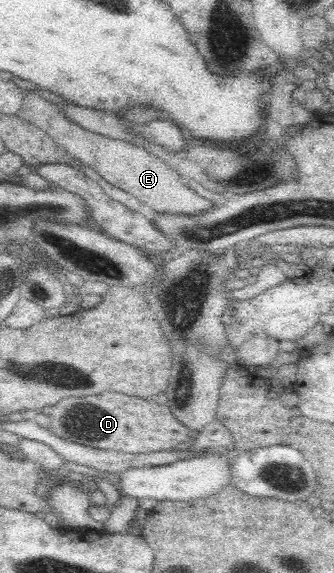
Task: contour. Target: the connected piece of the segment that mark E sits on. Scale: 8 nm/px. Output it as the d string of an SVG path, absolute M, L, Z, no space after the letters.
M23 90L23 106L19 109L19 116L29 120L31 124L37 124L40 129L43 129L57 144L65 147L65 150L80 163L90 166L97 174L109 184L118 187L120 190L133 195L139 202L145 206L149 206L156 213L168 212L169 214L197 214L197 212L203 212L203 210L209 210L211 208L211 201L199 196L196 192L188 187L187 181L174 171L172 167L165 164L158 156L147 152L143 148L136 147L135 145L128 143L124 140L112 139L95 132L89 132L82 126L75 124L72 120L69 120L62 113L61 108L57 104L51 104L51 101L43 99L37 92L31 92L31 90Z

